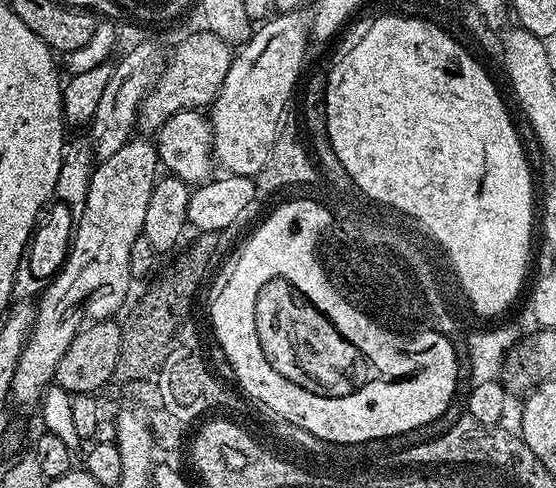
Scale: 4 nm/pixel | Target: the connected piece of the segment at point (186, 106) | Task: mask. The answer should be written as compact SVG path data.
M201 30L193 36L186 37L177 46L176 53L169 60L167 57L160 77L144 95L136 115L136 132L152 134L174 114L207 109L216 99L222 82L226 82L226 74L232 65L233 55L230 45L222 42L222 38L218 38L213 32Z

